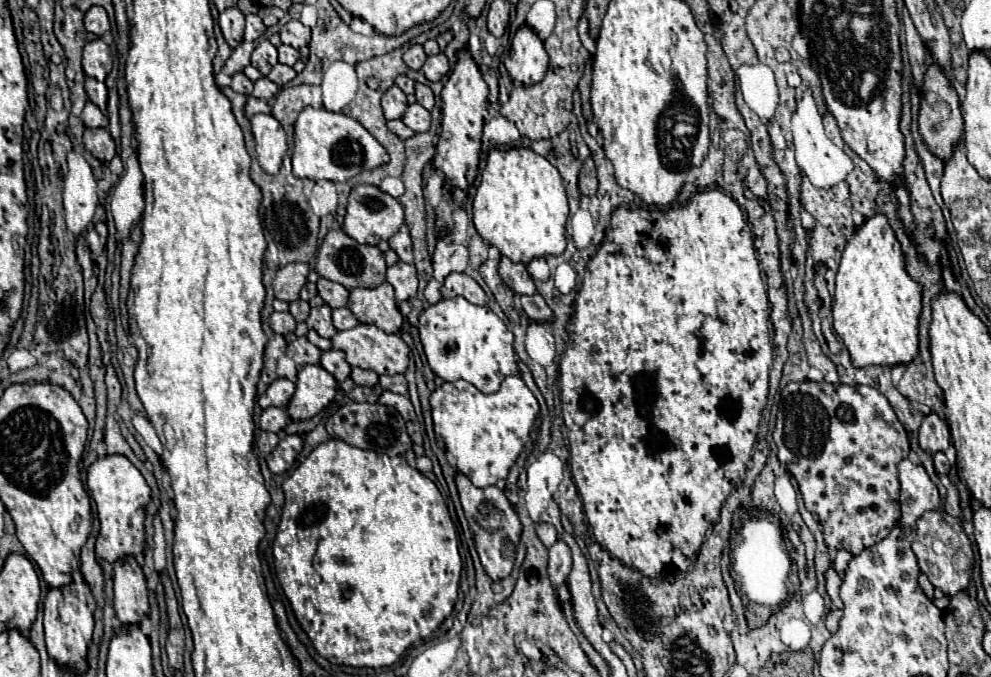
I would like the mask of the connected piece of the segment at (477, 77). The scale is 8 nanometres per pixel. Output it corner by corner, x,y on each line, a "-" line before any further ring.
465,48
457,56
457,66
451,72
447,84
443,86
443,124
439,132
439,144
435,152
435,164
445,172
445,180
453,190
469,188
477,176
477,164
481,154
481,132
483,132
483,116
487,112
487,94
489,88
471,58
471,52

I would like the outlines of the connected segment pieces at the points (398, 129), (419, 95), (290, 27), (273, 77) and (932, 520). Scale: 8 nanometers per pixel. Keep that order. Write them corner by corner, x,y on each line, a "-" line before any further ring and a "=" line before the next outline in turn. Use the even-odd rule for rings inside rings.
389,120
387,122
387,128
393,132
393,134
397,134
401,140
407,140
407,138
411,138
415,132
413,130
409,130
405,124
403,124
403,120
=
415,84
415,98
417,98
417,102
419,102
423,108
427,108
427,110
431,110
433,104
435,104
435,98
433,98
431,88
425,86
425,84
=
289,20
279,34
281,34
281,42
293,48
303,48
311,40
311,28
303,26
299,20
=
275,64
273,68
271,68
271,72
269,72
269,80
271,82
275,82
279,88
283,88
285,84
289,84
293,78
295,78
297,74
295,74
295,70
291,68
291,66
285,66
285,64
=
925,512
917,520
917,528
919,530
917,530
917,540
913,542
913,552
919,558
921,572
931,580
931,584
935,588
941,588
945,592
948,600
933,601
940,610
945,610
949,606
951,598
957,592
967,590
967,586
969,586
971,570
975,564
971,542
967,538
961,522
953,516
949,516
947,512

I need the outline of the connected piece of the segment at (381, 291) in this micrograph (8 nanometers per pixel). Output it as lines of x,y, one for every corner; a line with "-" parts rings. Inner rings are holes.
383,282
377,288
355,288
349,294
347,308
363,324
373,324
387,334
397,334
403,324
403,316
397,308
393,286

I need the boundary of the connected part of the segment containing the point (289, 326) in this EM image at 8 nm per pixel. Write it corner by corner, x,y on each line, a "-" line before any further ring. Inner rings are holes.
273,312
271,318
269,318
269,324
271,324
271,330
275,334
289,334
295,330
295,320
289,312

